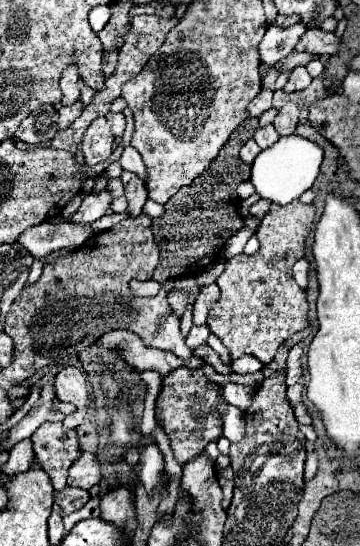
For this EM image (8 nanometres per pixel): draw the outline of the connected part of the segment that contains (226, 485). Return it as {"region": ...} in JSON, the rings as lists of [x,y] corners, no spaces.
{"region":[[[230,466],[218,470],[218,482],[220,482],[220,488],[224,492],[222,506],[228,508],[230,506],[230,500],[232,500],[232,490],[234,490],[234,476],[232,476],[232,468]]]}

